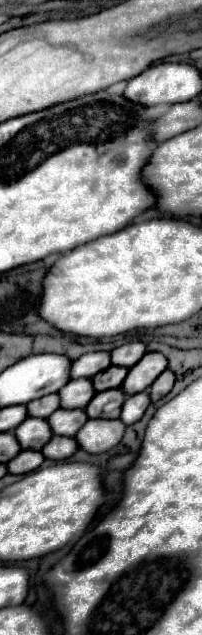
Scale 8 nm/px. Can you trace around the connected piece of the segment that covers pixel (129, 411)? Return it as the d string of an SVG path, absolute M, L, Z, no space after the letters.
M143 391L143 393L139 393L139 395L131 395L131 397L127 397L127 401L125 401L125 405L123 405L123 413L121 413L121 419L123 419L123 423L125 425L133 425L133 423L137 423L141 417L143 417L143 413L145 413L145 409L149 407L149 395Z

